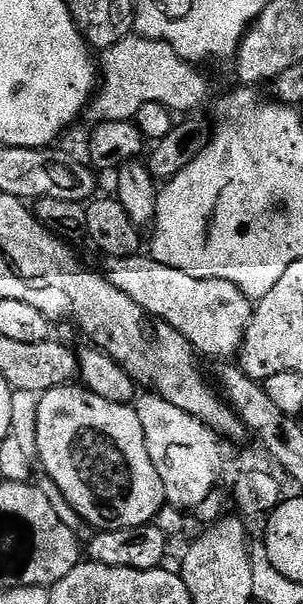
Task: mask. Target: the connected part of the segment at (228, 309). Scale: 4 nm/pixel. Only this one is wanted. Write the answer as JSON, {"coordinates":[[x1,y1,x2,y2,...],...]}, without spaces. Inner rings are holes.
{"coordinates":[[151,256,140,257,108,258,105,266,102,266,102,270,110,280,110,284,114,284,114,288,126,292,126,296,130,296,130,300,134,300,134,304,138,304,138,308,142,308,152,317,160,318,166,324,170,324,170,328,178,328,178,332,182,332,182,336,186,336,186,340,190,340,197,355,204,357,205,354,208,358,224,358,220,360,231,359,228,358,231,354,232,357,239,355,240,346,244,343,244,334,252,319,253,299,248,298,237,286,226,280,202,280,194,276,186,276,186,272,178,272,178,268,170,268,166,264,156,262]]}

